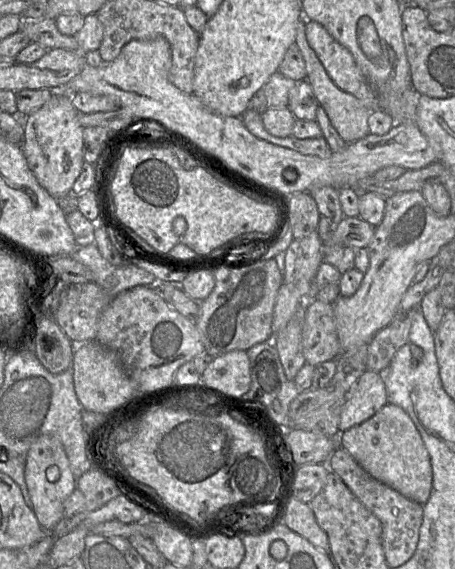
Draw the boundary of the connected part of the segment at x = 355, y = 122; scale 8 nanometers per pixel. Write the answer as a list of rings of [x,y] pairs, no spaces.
[[[302,17],[297,25],[295,45],[298,46],[305,61],[307,71],[306,80],[311,85],[319,105],[324,108],[332,125],[342,139],[348,144],[359,141],[370,133],[368,126],[370,111],[359,99],[352,94],[346,93],[339,89],[331,80],[316,53],[307,42],[305,25],[306,19]]]

